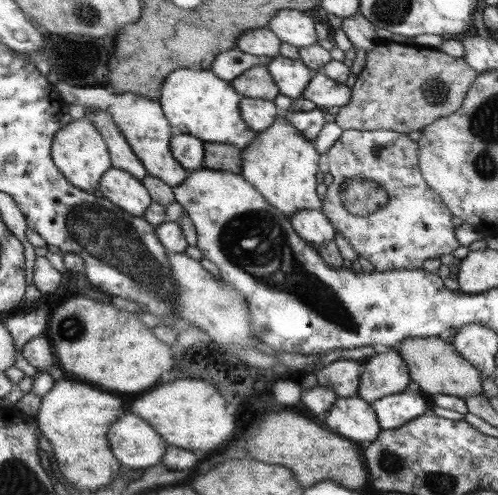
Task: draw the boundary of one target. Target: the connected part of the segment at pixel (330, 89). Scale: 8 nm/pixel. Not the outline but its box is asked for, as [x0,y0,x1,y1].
[300,71,351,111]

